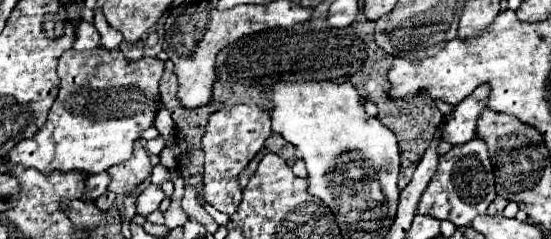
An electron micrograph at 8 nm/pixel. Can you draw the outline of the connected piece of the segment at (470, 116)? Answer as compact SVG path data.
M478 86L468 98L464 98L462 104L458 104L454 112L446 118L442 140L450 142L452 146L470 142L476 136L476 120L480 112L486 108L486 100L488 100L488 86Z

